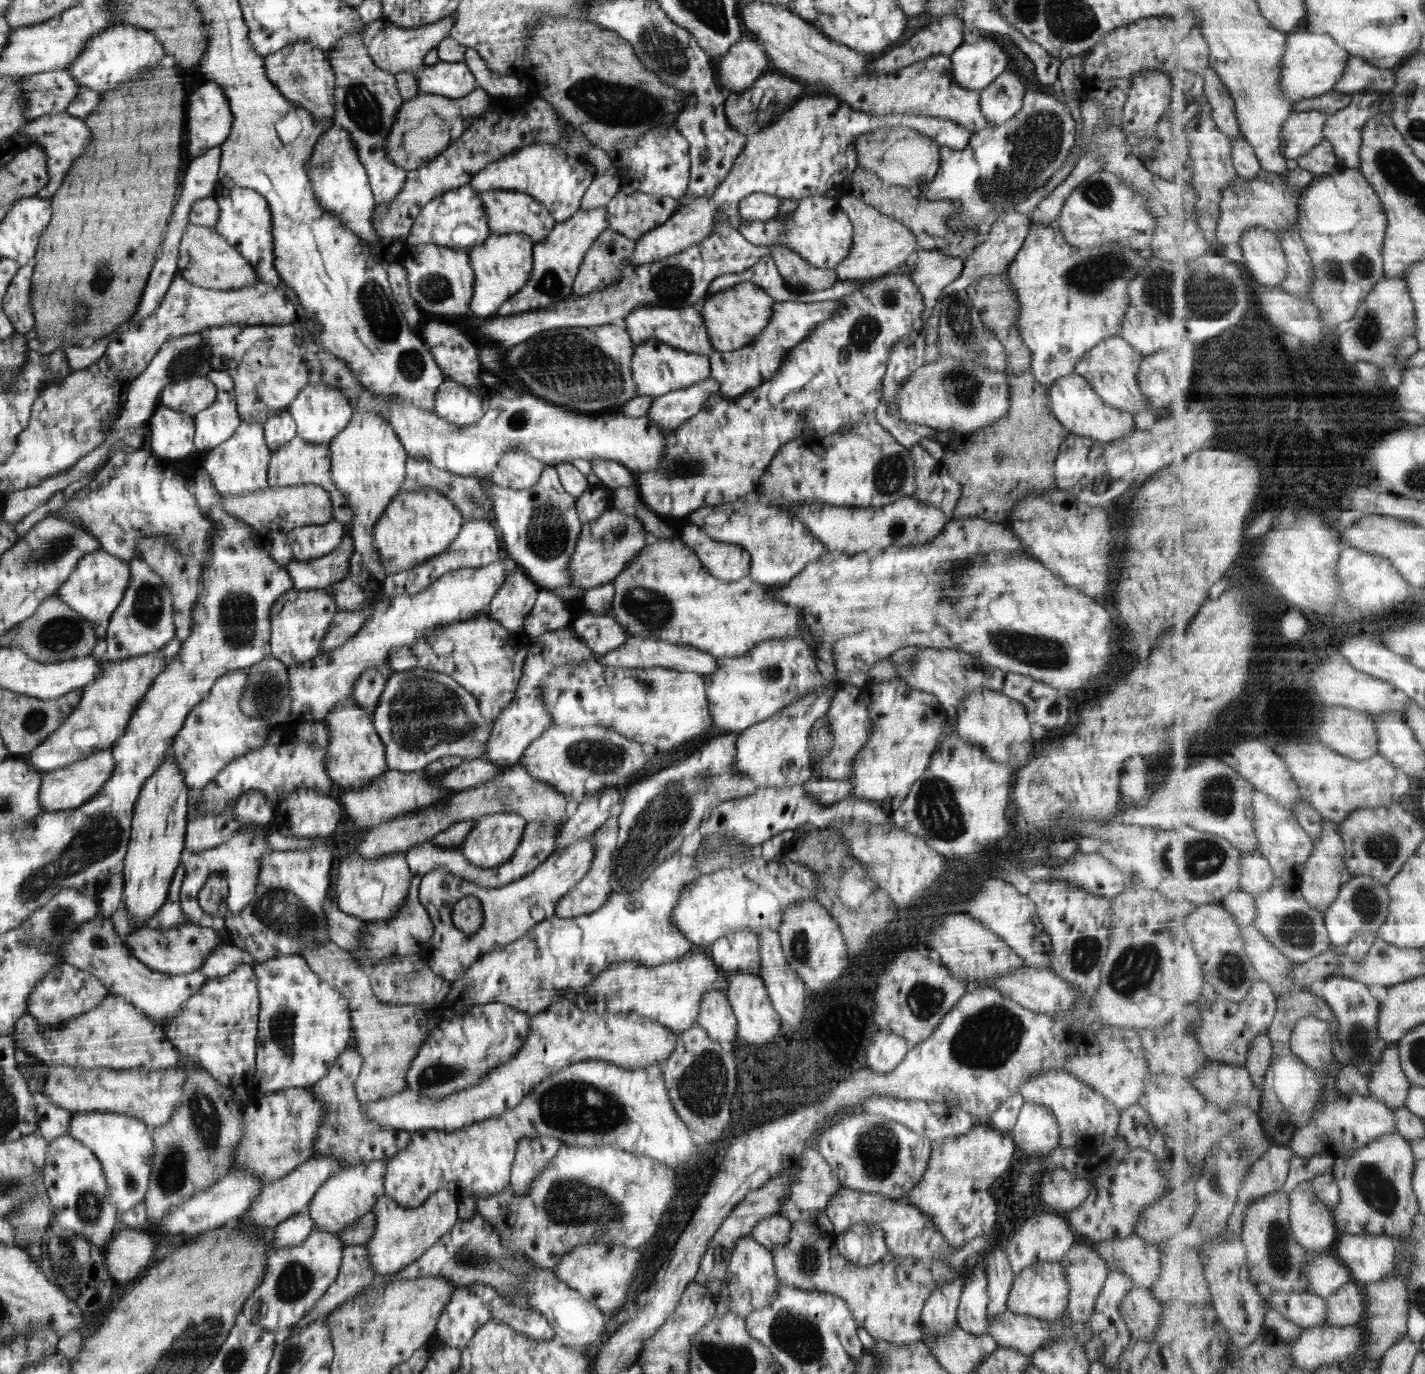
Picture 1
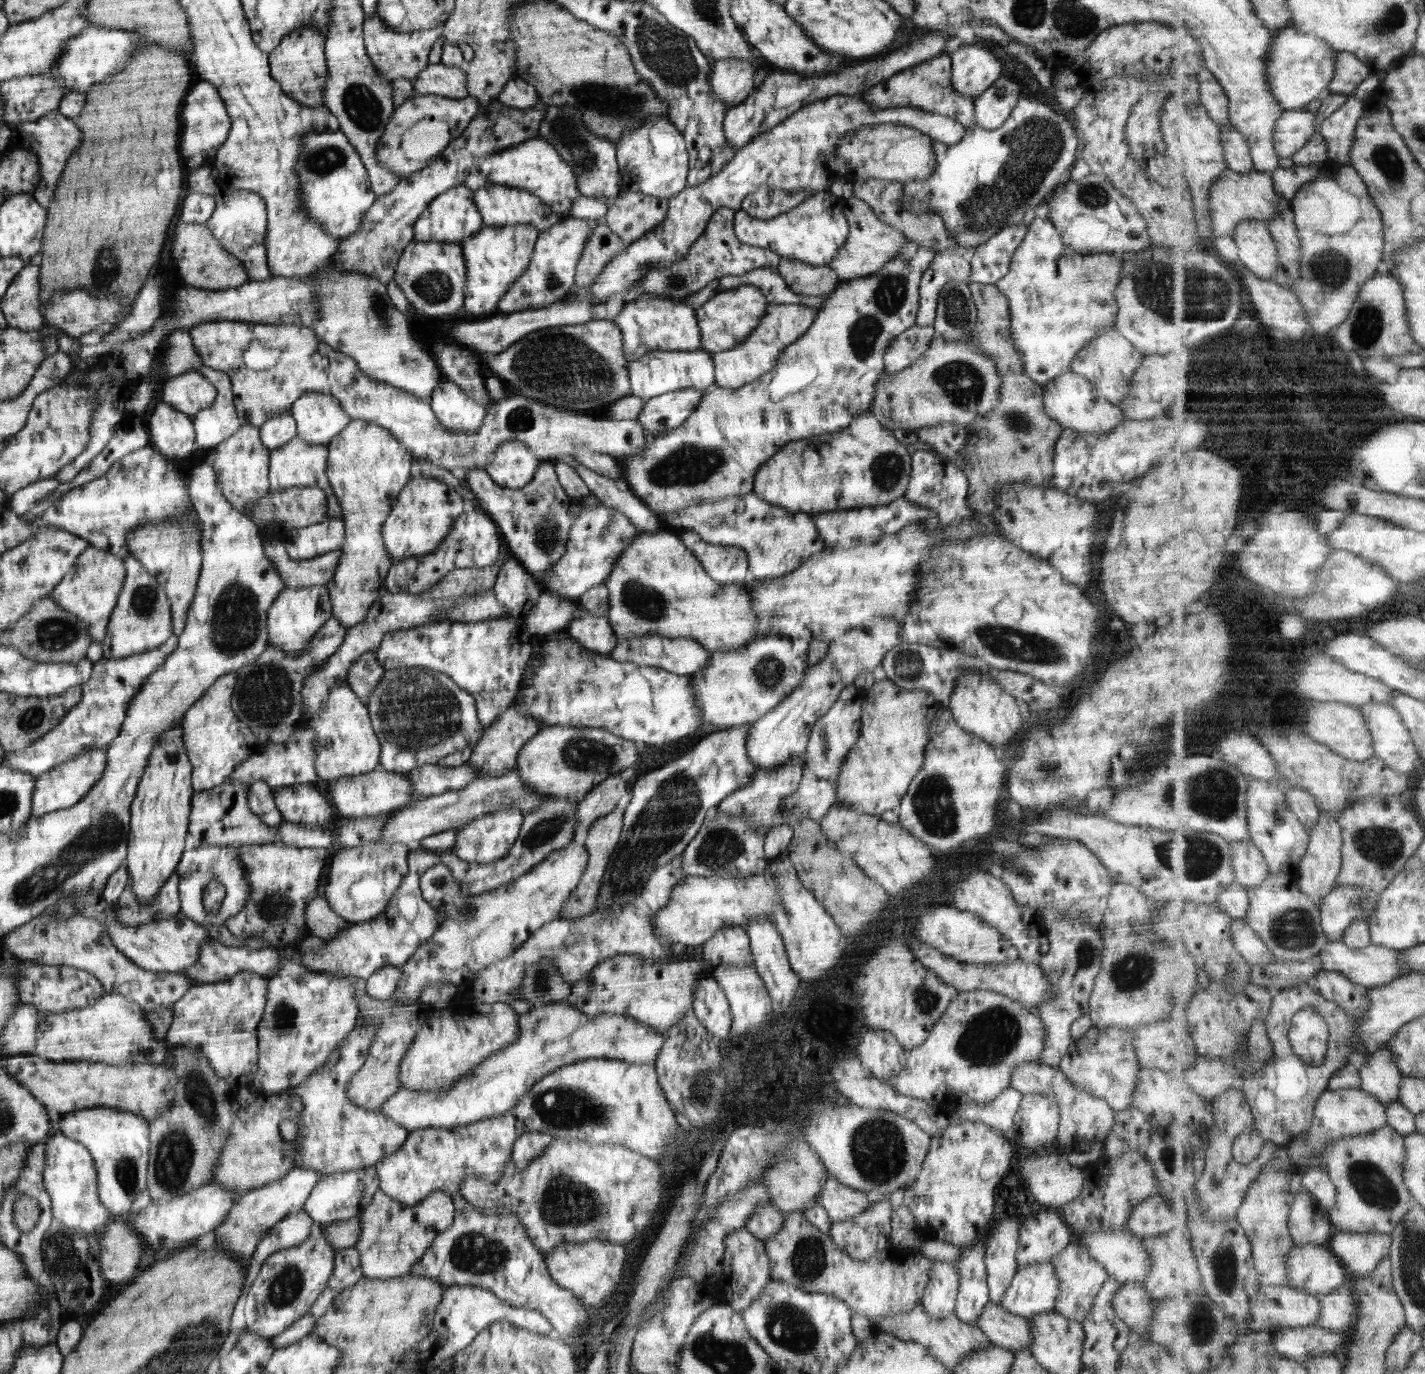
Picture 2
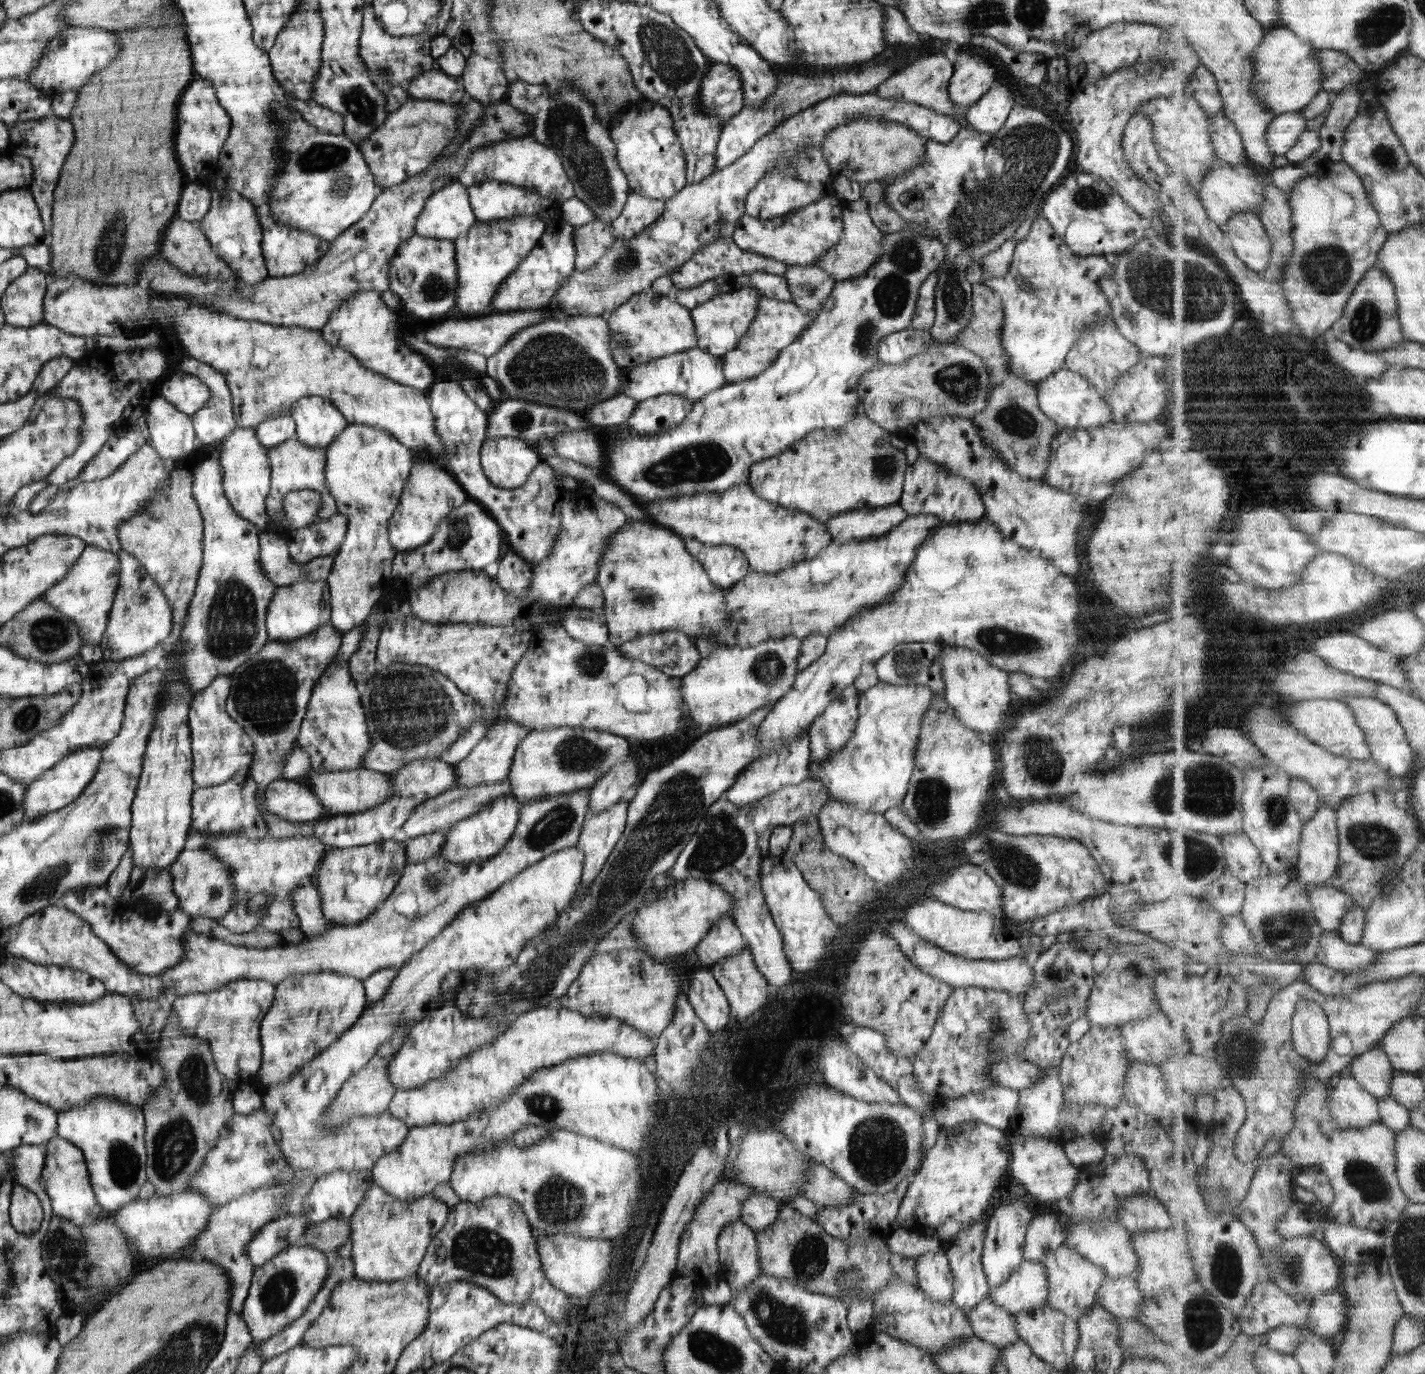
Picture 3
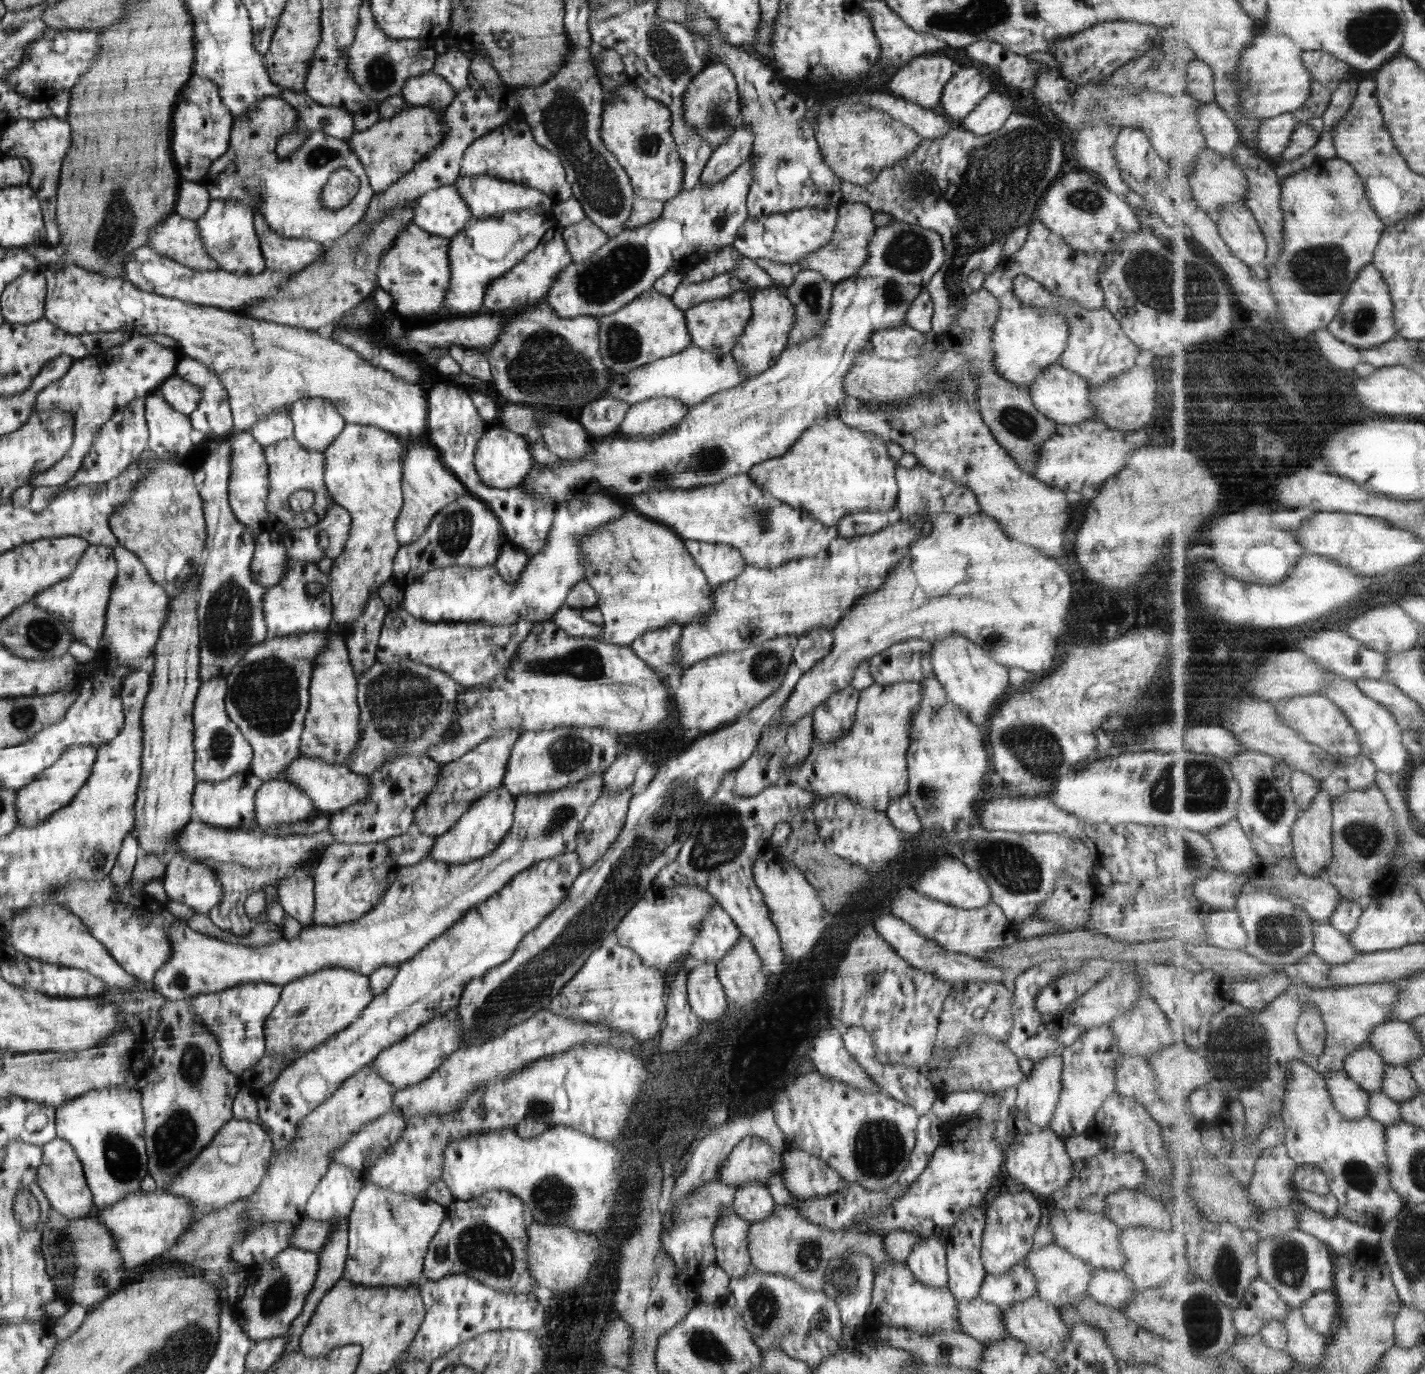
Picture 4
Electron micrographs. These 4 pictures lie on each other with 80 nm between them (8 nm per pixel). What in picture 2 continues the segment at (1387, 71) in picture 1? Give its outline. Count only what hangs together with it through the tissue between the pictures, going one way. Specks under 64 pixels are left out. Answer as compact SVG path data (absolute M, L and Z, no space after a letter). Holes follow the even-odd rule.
M1339 51L1337 55L1337 72L1331 82L1331 92L1352 94L1371 76L1371 67L1355 53Z

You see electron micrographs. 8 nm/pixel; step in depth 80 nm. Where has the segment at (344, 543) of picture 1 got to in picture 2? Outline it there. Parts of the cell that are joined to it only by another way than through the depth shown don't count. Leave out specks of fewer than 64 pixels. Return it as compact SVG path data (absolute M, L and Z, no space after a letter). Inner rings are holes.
M275 533L261 535L266 555L270 557L286 588L326 585L332 579L340 552L331 551L320 557L305 560L293 560L288 557L282 539Z

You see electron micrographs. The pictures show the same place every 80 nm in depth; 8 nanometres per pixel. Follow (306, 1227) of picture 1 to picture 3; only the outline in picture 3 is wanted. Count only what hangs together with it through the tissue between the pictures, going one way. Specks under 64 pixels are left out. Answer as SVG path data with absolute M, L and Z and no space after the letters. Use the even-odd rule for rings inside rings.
M287 1214L261 1227L245 1249L253 1268L267 1262L283 1249L300 1244L306 1229L306 1219L304 1214Z

